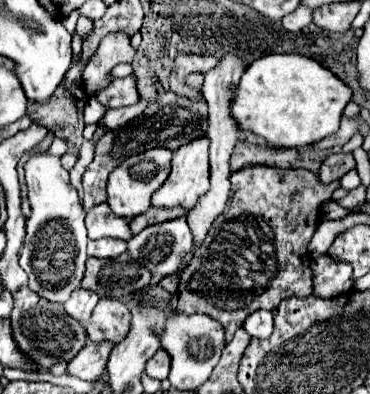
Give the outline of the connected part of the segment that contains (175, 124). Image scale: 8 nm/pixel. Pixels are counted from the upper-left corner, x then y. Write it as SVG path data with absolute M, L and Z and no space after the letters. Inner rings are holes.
M166 92L162 98L152 102L138 118L128 122L126 126L120 126L116 130L108 130L96 144L94 144L94 162L84 172L84 208L92 208L96 204L106 202L106 182L110 172L126 160L126 156L134 156L138 152L146 152L156 146L178 150L182 144L204 136L206 132L206 104L204 102L190 102L188 98L182 98L174 92Z

